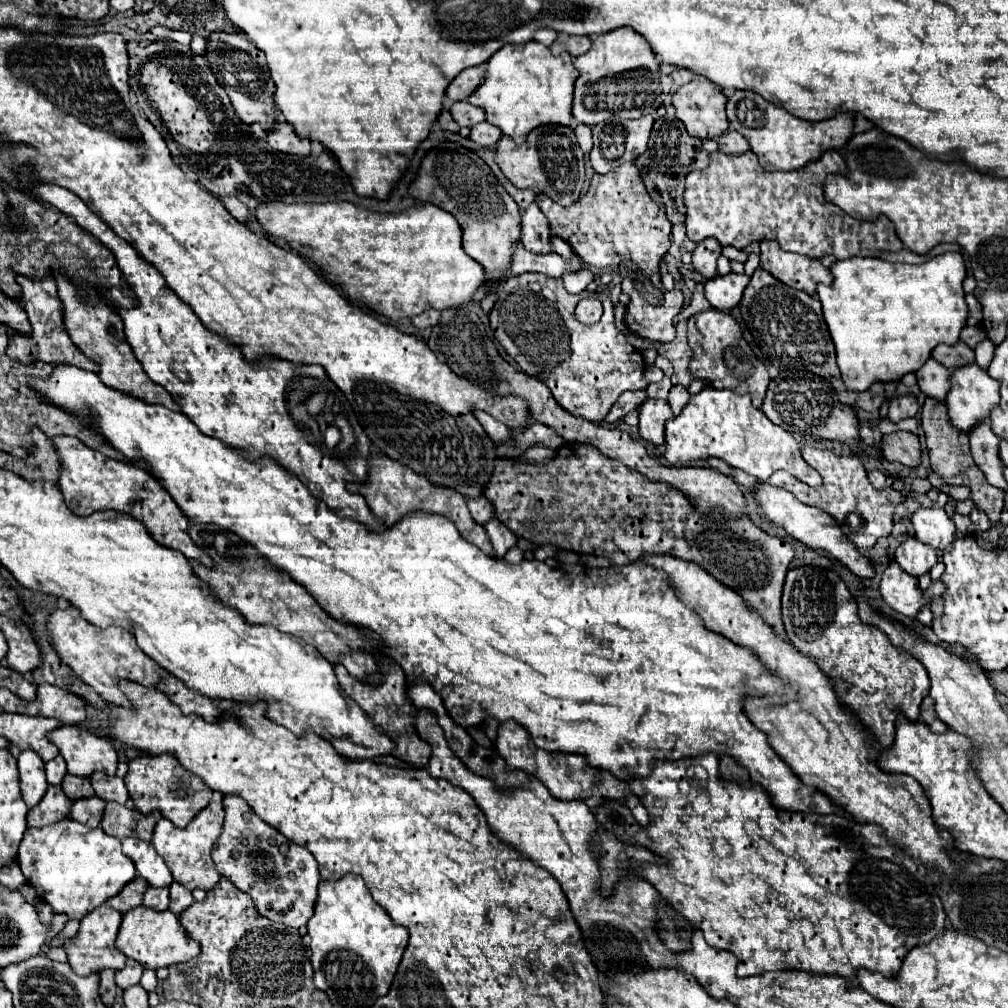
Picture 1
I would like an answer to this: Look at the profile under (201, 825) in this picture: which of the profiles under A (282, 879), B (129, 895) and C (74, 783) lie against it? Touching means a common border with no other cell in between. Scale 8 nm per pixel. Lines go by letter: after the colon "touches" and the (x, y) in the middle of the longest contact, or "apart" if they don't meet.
A: touches (217, 839)
B: apart
C: apart

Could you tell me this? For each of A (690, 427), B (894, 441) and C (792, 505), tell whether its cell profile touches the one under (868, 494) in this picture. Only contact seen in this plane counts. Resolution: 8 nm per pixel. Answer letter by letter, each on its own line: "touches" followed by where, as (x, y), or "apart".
A: touches (798, 478)
B: apart
C: touches (820, 509)

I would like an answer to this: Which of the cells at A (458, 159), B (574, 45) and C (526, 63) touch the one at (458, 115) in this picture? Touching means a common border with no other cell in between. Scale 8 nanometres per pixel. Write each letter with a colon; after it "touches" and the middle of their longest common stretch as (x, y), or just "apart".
A: apart
B: apart
C: touches (478, 107)

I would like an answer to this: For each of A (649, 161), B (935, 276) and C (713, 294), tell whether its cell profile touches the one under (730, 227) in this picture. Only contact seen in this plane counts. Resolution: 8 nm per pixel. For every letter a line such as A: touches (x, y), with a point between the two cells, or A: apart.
A: touches (685, 186)
B: touches (859, 256)
C: apart

